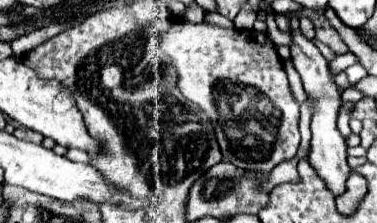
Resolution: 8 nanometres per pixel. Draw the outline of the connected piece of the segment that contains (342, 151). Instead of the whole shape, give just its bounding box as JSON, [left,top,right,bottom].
[289,16,349,196]

